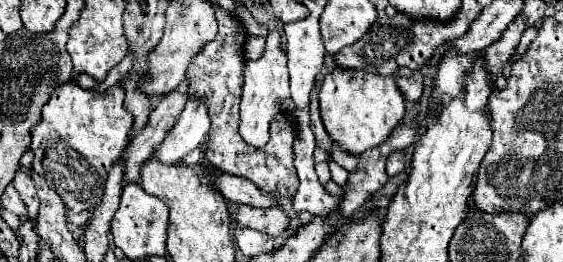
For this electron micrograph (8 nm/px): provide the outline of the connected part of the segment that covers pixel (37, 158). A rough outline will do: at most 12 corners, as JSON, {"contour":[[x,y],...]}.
{"contour":[[68,81],[32,129],[32,171],[74,213],[128,145],[120,85]]}

